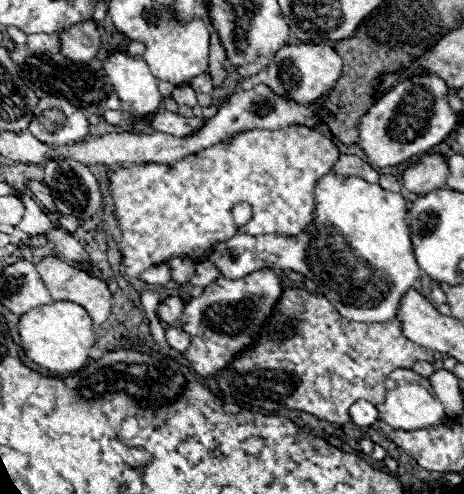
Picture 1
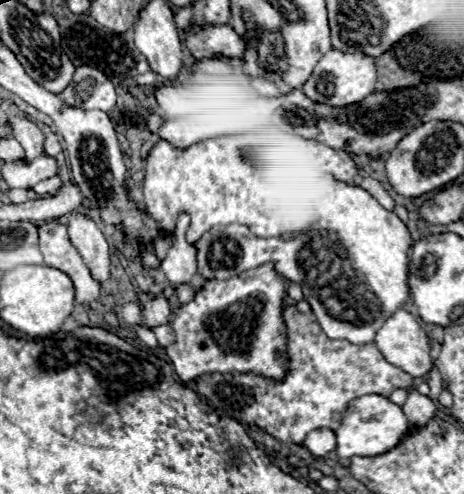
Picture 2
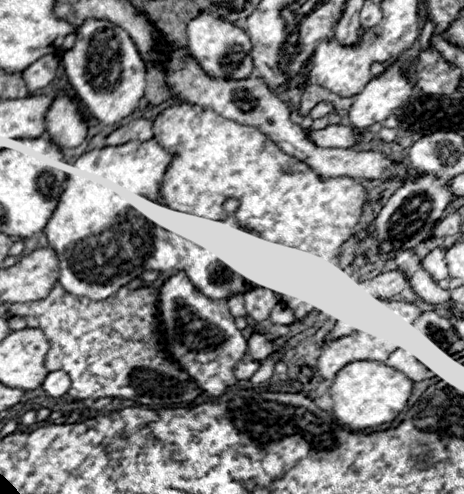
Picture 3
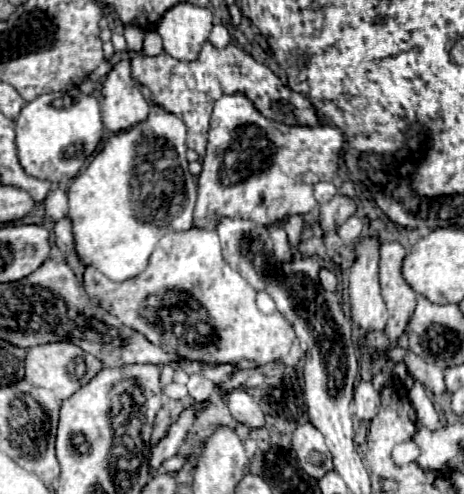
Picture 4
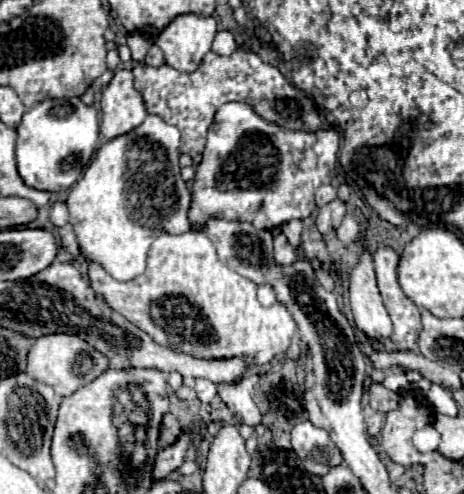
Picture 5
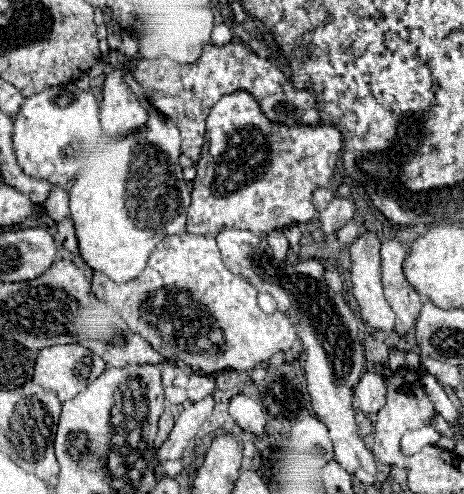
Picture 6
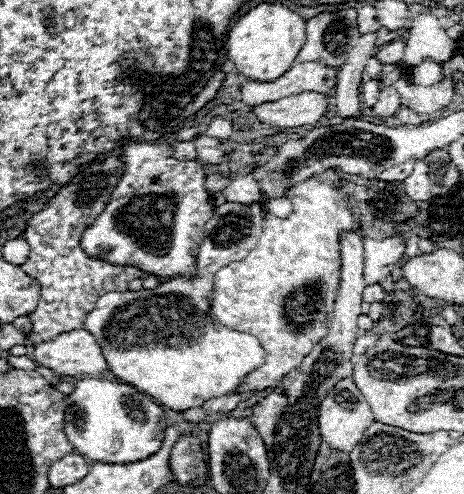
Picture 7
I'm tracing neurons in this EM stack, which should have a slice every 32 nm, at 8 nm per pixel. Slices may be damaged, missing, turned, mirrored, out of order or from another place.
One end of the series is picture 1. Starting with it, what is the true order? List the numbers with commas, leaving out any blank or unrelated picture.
1, 3, 2, 7, 5, 4, 6

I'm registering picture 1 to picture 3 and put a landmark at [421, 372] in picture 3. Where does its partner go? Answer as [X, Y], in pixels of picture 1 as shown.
[13, 305]

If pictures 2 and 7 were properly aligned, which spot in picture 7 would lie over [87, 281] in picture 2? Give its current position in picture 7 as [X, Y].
[264, 97]

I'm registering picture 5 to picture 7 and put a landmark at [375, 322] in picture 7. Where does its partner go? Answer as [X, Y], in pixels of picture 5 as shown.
[177, 392]

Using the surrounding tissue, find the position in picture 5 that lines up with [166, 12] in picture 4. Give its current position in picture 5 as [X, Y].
[170, 27]

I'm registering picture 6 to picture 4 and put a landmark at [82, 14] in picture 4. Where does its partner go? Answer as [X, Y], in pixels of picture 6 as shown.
[79, 9]

